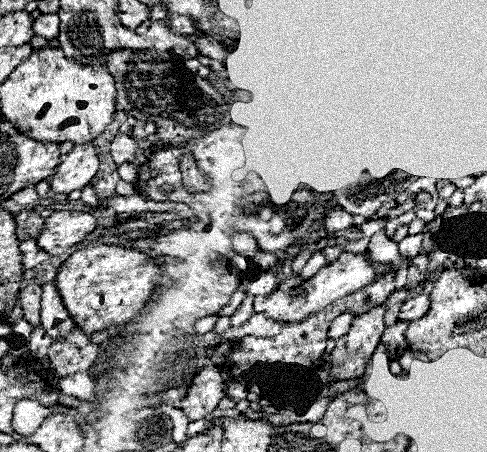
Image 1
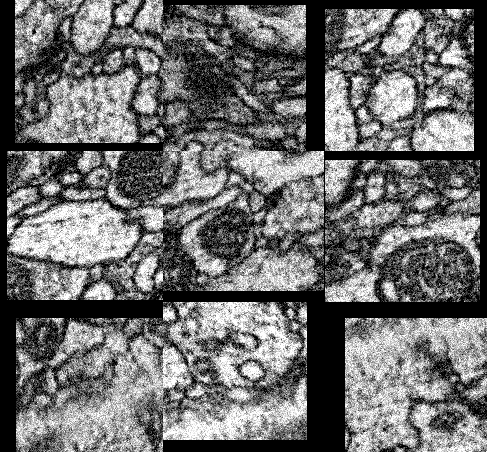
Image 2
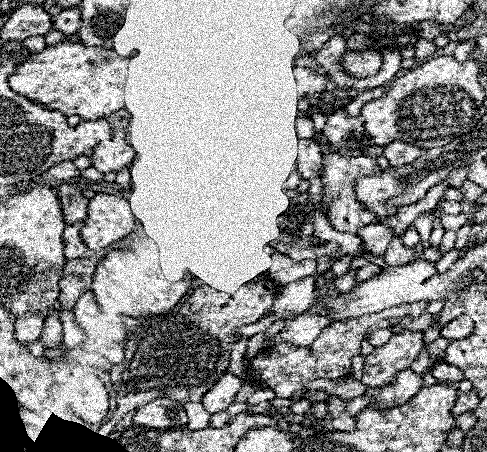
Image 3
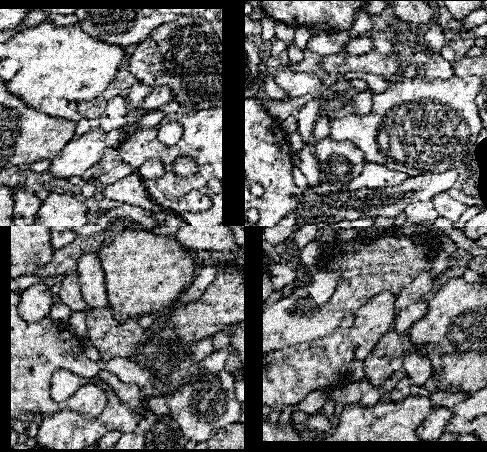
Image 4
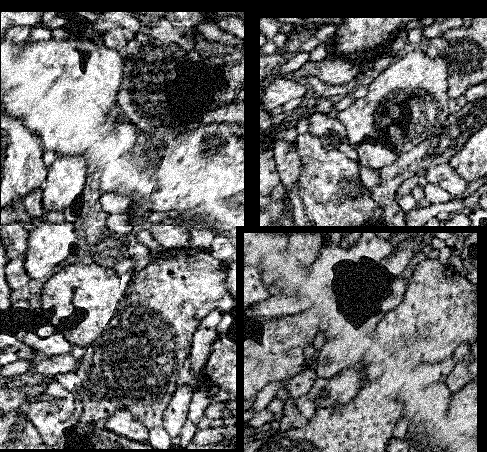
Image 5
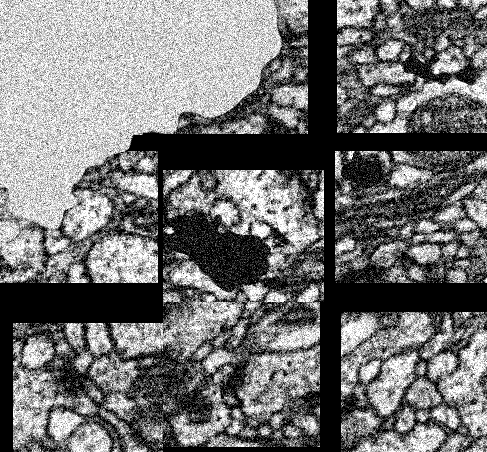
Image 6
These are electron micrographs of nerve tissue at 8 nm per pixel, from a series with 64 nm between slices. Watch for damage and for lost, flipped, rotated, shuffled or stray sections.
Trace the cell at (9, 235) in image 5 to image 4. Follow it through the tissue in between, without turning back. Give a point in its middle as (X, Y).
(27, 205)

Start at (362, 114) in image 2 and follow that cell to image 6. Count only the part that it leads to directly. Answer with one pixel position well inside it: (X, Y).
(55, 242)

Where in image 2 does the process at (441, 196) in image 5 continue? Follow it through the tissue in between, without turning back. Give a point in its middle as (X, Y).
(148, 358)

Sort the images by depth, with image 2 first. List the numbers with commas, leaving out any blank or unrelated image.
2, 4, 6, 1, 3, 5

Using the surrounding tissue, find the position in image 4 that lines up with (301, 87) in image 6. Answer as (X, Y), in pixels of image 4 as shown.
(300, 72)

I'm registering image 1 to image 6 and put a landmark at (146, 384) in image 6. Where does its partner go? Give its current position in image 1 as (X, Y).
(115, 359)

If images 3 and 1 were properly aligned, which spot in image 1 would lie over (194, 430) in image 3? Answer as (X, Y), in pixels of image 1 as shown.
(180, 439)

